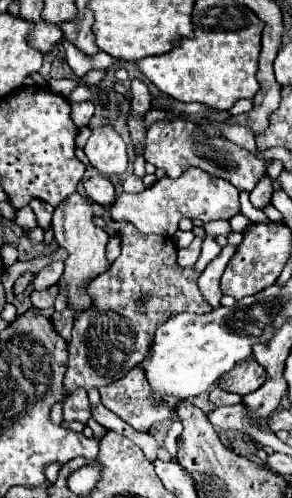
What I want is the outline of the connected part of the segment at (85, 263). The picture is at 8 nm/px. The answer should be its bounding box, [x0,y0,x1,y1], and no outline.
[52,192,108,312]

